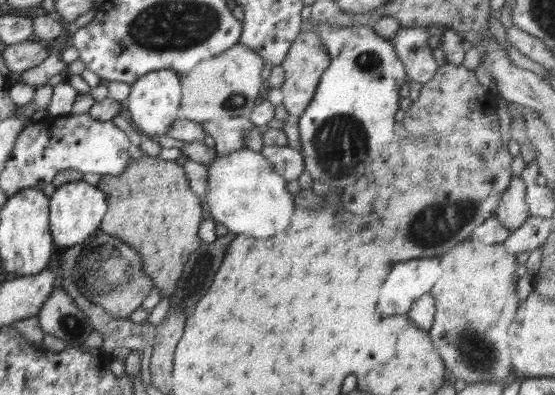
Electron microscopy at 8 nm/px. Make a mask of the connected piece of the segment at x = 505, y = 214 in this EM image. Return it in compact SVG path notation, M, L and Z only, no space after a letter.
M514 176L495 209L495 218L509 230L518 229L530 217L526 188L525 181L520 176Z

